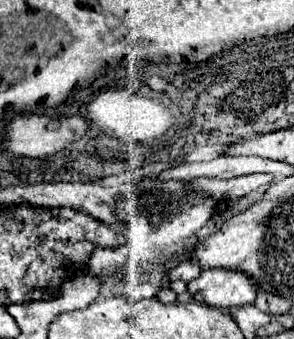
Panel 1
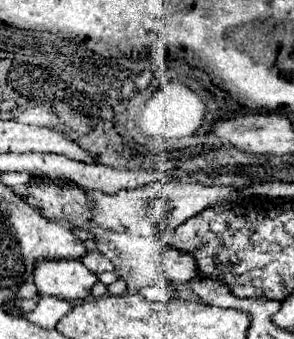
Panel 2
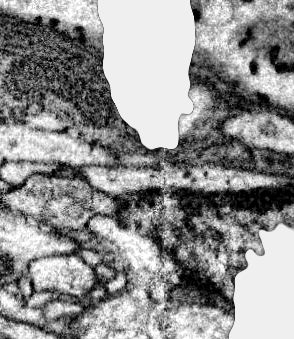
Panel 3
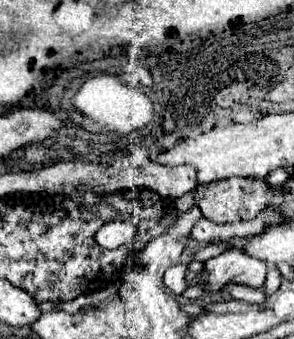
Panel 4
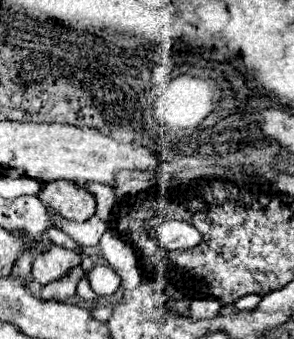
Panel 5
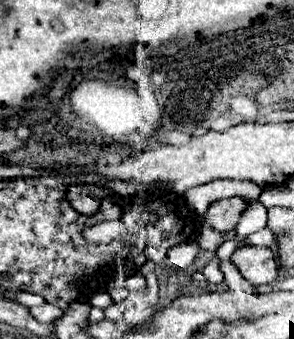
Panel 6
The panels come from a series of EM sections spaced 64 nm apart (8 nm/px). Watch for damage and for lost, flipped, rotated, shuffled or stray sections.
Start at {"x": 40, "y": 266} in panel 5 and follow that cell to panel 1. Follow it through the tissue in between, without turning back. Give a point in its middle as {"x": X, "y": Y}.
{"x": 219, "y": 288}

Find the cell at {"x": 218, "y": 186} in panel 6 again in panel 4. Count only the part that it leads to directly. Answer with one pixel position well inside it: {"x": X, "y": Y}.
{"x": 181, "y": 228}

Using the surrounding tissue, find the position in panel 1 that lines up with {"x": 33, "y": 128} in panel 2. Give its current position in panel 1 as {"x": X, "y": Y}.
{"x": 254, "y": 134}

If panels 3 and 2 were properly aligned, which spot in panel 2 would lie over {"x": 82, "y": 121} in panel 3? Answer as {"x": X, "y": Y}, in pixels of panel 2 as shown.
{"x": 81, "y": 118}

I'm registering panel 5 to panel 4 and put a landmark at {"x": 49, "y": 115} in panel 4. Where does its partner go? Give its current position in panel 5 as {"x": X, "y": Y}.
{"x": 243, "y": 115}

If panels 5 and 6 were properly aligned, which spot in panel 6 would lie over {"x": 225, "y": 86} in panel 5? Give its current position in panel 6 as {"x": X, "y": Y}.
{"x": 77, "y": 94}

